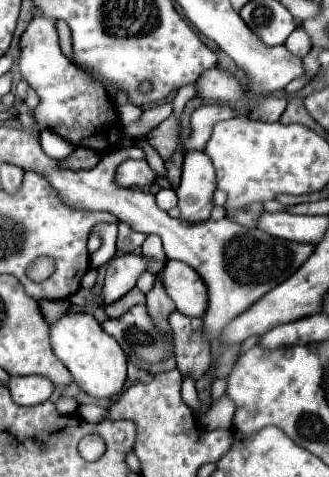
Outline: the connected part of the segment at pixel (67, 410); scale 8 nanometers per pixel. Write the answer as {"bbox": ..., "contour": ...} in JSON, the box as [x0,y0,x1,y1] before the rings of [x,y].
{"bbox":[56,397,78,415],"contour":[[[60,397],[60,399],[56,401],[56,409],[58,409],[58,413],[62,413],[62,415],[72,415],[72,413],[76,413],[76,409],[78,409],[78,401],[72,399],[72,397]]]}

